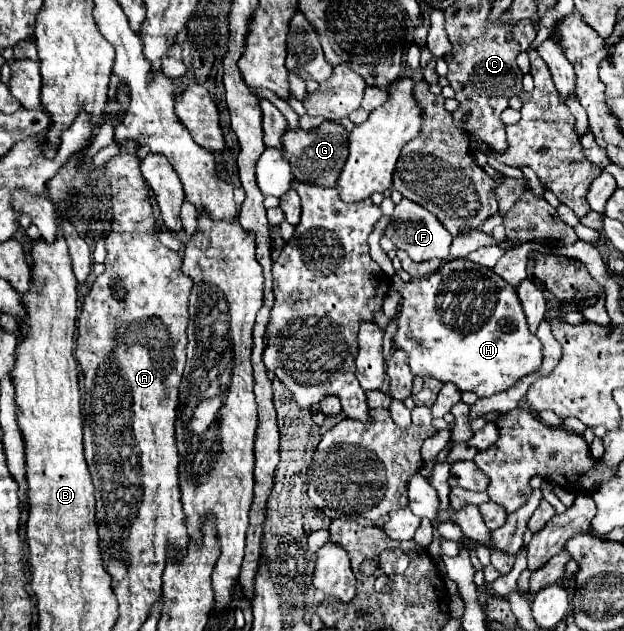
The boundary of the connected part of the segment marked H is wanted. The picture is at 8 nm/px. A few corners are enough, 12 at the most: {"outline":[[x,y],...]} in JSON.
{"outline":[[449,260],[390,288],[413,376],[479,398],[541,366],[517,296]]}

